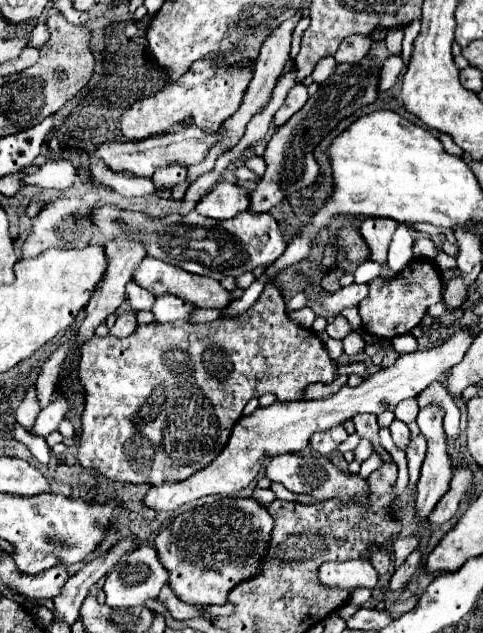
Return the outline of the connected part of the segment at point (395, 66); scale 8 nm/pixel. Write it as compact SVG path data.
M390 56L390 58L384 62L382 70L380 70L378 92L386 92L386 90L390 90L390 88L394 86L394 82L396 82L396 78L398 78L398 74L400 74L402 68L404 68L402 58L400 58L400 56Z

